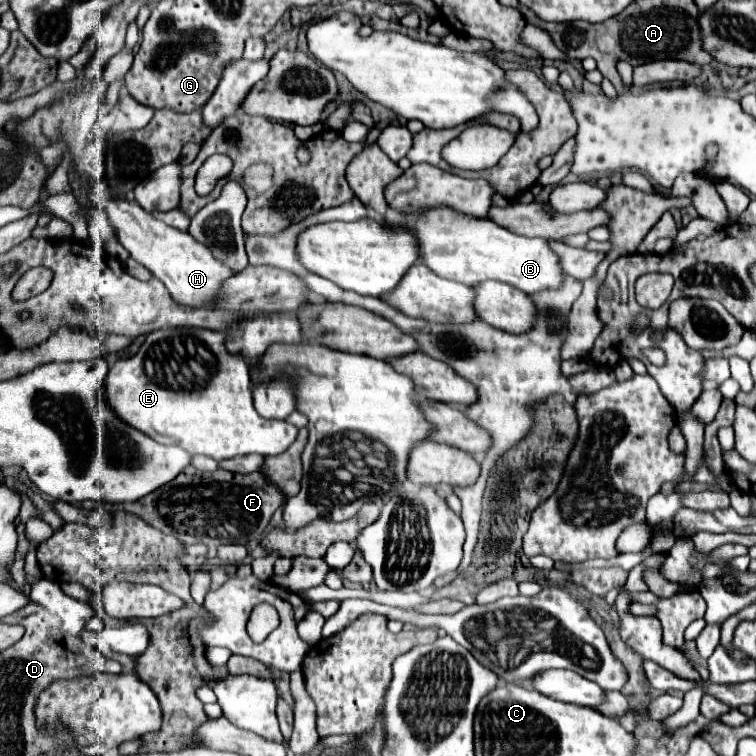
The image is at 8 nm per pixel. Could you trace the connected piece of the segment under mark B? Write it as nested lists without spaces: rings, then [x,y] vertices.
[[[428,210],[428,214],[406,216],[410,222],[408,228],[420,238],[420,246],[424,246],[424,264],[448,280],[472,288],[486,280],[500,280],[526,294],[562,288],[562,260],[550,248],[550,240],[518,236],[490,218],[460,218],[452,210]]]

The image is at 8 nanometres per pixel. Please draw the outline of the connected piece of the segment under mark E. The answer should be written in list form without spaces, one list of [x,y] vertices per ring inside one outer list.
[[[166,328],[150,332],[136,356],[110,368],[106,394],[116,414],[130,426],[150,438],[170,438],[190,454],[206,454],[218,462],[254,452],[274,456],[298,436],[296,426],[262,418],[256,412],[248,366],[224,350],[224,338],[216,330]]]

